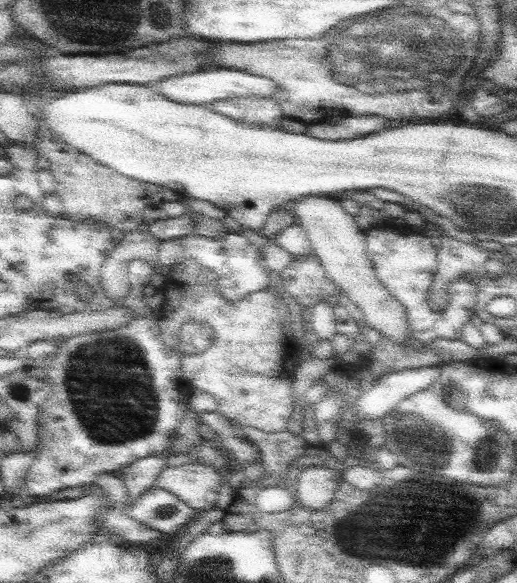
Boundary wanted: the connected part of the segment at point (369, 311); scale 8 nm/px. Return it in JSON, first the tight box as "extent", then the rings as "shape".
{"extent":[292,196,410,344],"shape":[[[305,196],[292,203],[297,222],[307,231],[313,252],[321,261],[326,274],[341,289],[345,301],[352,301],[363,314],[363,323],[368,329],[376,329],[394,344],[406,344],[410,336],[406,318],[407,308],[388,291],[379,280],[367,252],[366,230],[357,225],[340,203],[339,198]]]}

